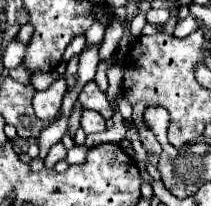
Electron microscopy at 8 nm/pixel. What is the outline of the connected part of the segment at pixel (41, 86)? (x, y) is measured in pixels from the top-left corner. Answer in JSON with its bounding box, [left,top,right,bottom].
[30,70,59,91]

